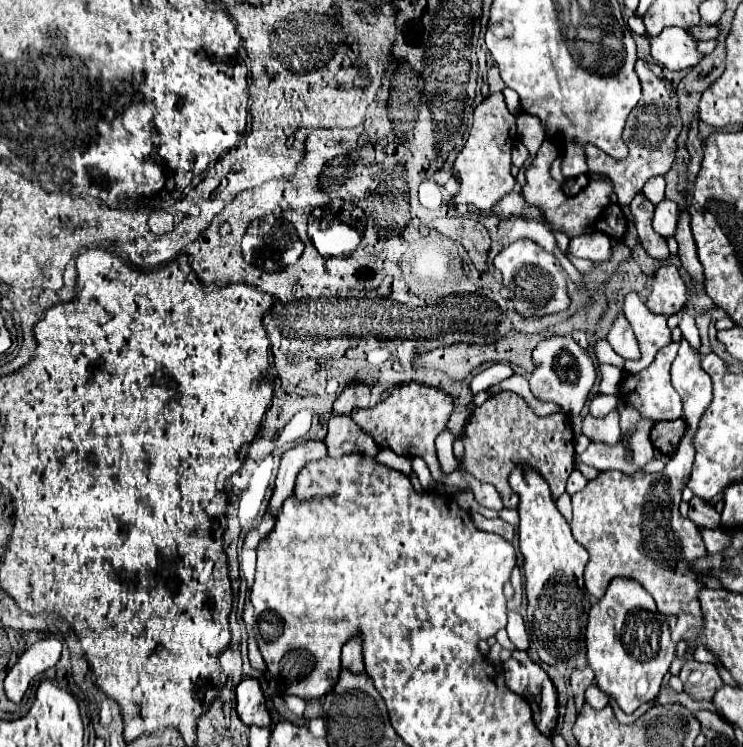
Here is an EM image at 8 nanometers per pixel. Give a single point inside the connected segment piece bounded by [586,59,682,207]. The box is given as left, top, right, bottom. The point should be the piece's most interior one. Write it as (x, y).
(651, 131)

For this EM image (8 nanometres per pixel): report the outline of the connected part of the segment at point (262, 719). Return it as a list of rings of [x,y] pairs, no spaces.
[[[242,679],[236,687],[236,711],[244,725],[270,727],[270,713],[266,709],[266,699],[256,679]]]

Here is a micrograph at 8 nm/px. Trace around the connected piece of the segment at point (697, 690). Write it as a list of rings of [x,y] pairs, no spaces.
[[[694,659],[684,661],[678,677],[684,683],[684,693],[696,701],[710,701],[714,693],[724,685],[712,663],[698,663]]]

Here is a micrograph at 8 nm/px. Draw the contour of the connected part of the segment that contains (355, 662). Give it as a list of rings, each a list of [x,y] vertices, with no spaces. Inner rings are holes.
[[[356,633],[352,639],[346,641],[342,647],[342,667],[350,669],[352,673],[364,671],[364,655],[362,655],[362,637]]]

